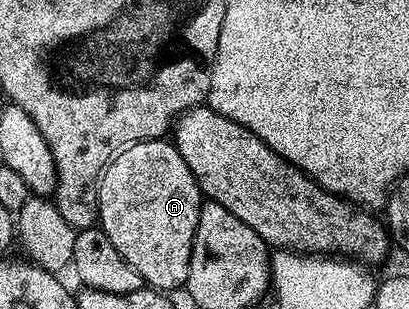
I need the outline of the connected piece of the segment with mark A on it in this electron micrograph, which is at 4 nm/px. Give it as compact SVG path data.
M168 138L125 147L102 171L97 185L100 230L111 237L111 245L123 253L142 280L162 293L173 293L185 282L202 202L187 161Z

